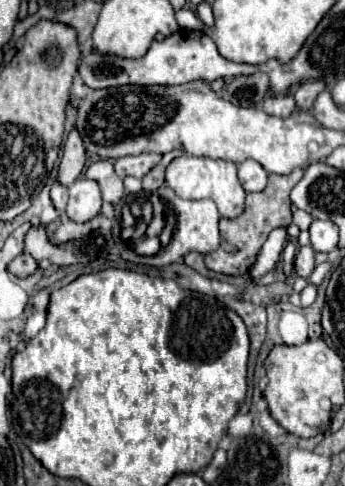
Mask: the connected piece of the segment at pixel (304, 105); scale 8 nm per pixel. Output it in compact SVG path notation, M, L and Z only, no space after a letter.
M304 81L304 83L296 89L296 93L294 93L294 101L296 101L298 109L310 111L316 95L318 95L324 87L326 87L324 81Z

